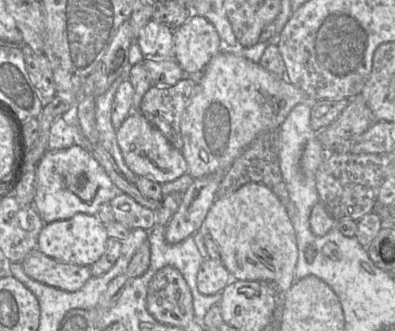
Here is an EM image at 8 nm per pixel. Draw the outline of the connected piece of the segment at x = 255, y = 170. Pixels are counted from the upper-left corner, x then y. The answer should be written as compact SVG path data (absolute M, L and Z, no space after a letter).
M279 129L267 130L258 134L249 146L235 159L224 173L217 190L217 197L229 195L247 183L263 183L280 199L285 206L289 218L295 215L295 206L290 200L286 184L280 170L280 134Z

